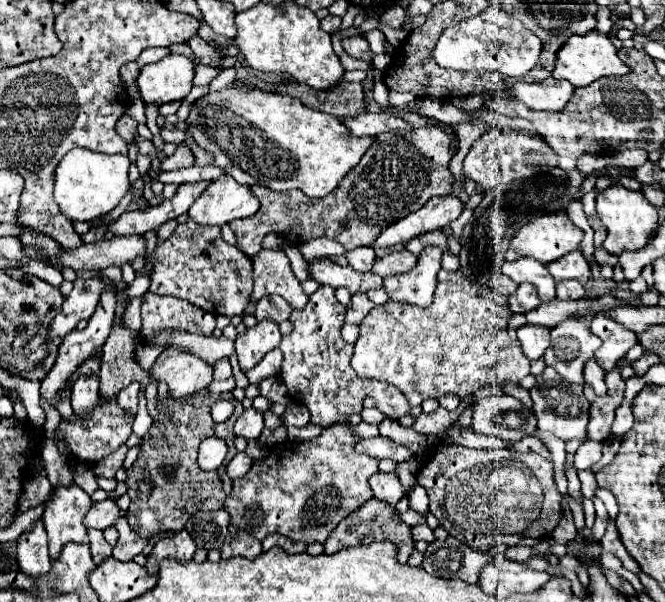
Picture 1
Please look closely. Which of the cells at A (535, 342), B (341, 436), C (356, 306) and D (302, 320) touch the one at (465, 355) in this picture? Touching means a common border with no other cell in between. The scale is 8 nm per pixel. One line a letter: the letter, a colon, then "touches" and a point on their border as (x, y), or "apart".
A: touches (521, 350)
B: apart
C: touches (366, 315)
D: touches (377, 379)

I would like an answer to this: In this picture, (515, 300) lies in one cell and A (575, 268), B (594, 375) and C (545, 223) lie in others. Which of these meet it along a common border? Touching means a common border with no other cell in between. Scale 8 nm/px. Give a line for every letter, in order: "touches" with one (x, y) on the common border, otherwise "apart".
A: apart
B: apart
C: apart

